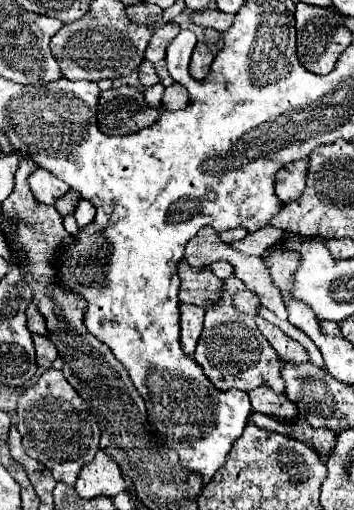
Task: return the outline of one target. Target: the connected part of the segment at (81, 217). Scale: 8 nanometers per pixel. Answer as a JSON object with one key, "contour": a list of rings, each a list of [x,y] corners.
{"contour":[[[80,198],[78,208],[76,208],[76,212],[74,212],[74,218],[76,218],[78,226],[80,226],[80,228],[88,226],[88,224],[94,220],[94,214],[96,214],[96,208],[94,208],[94,206],[92,206],[88,200]]]}

